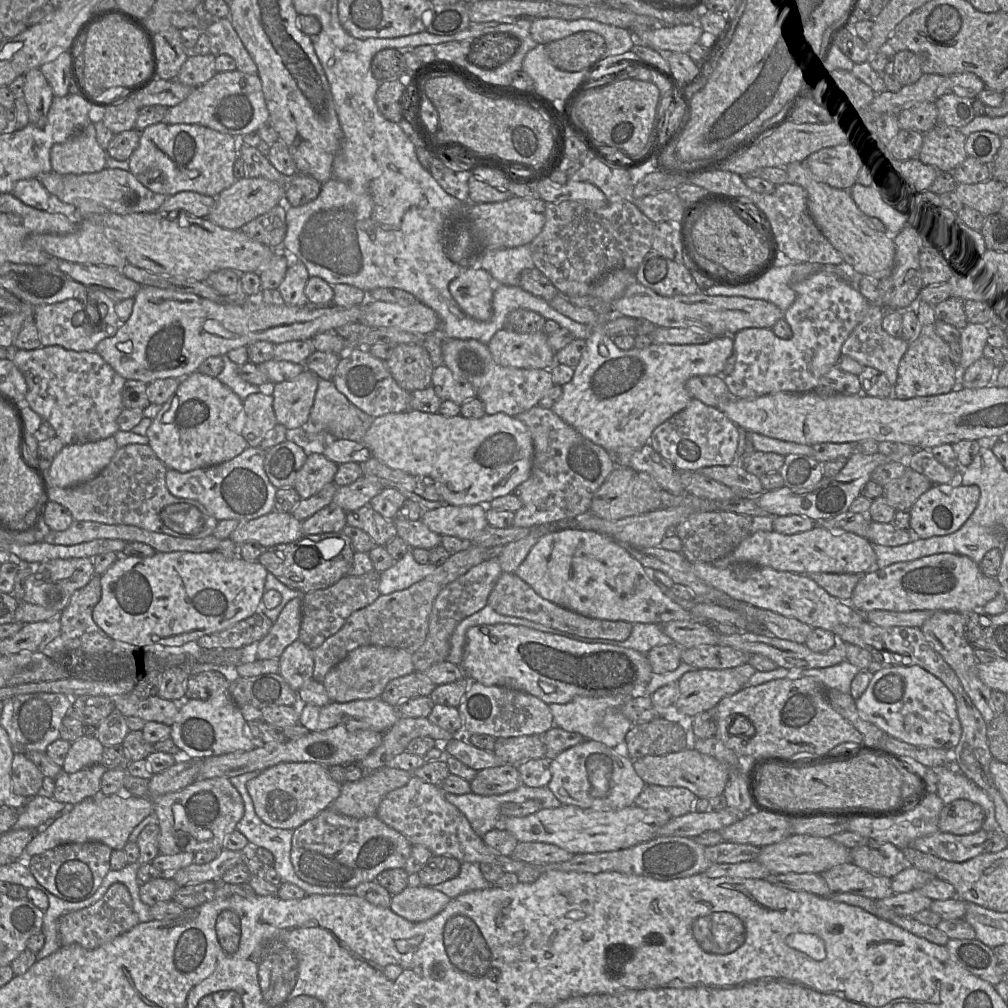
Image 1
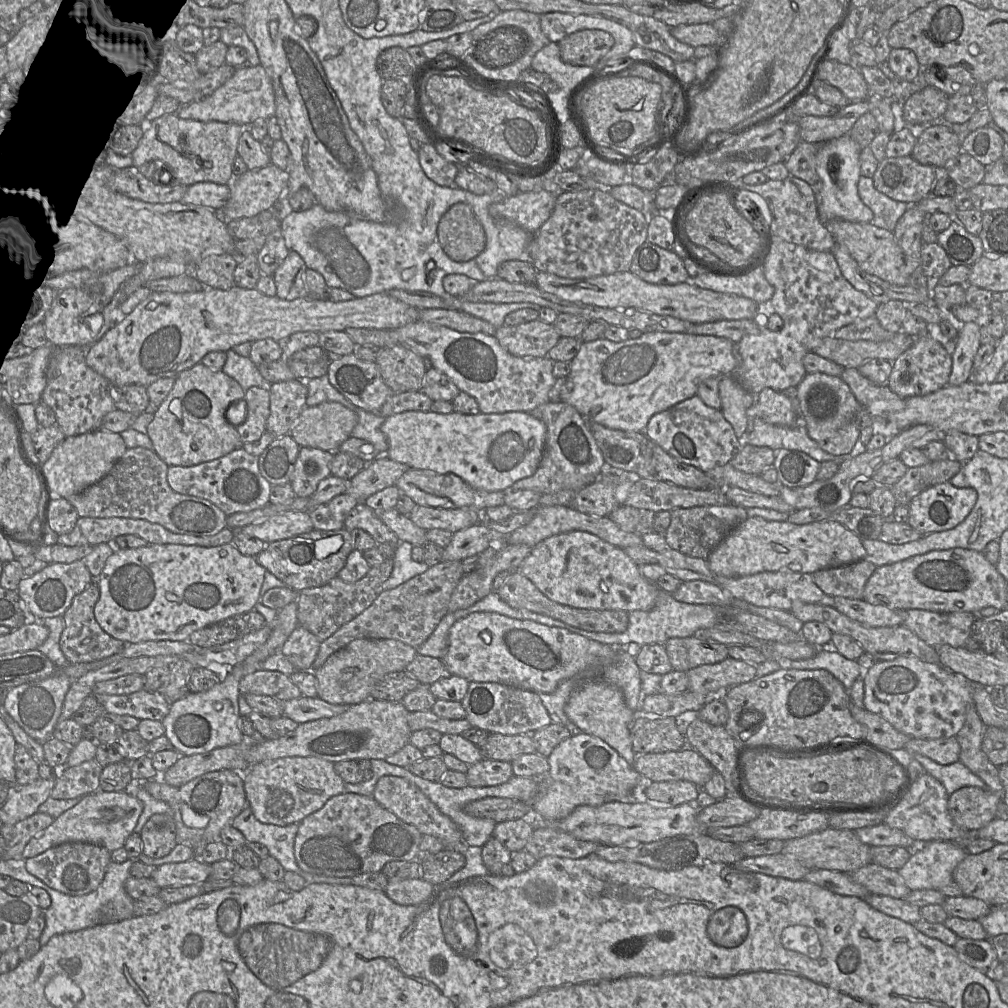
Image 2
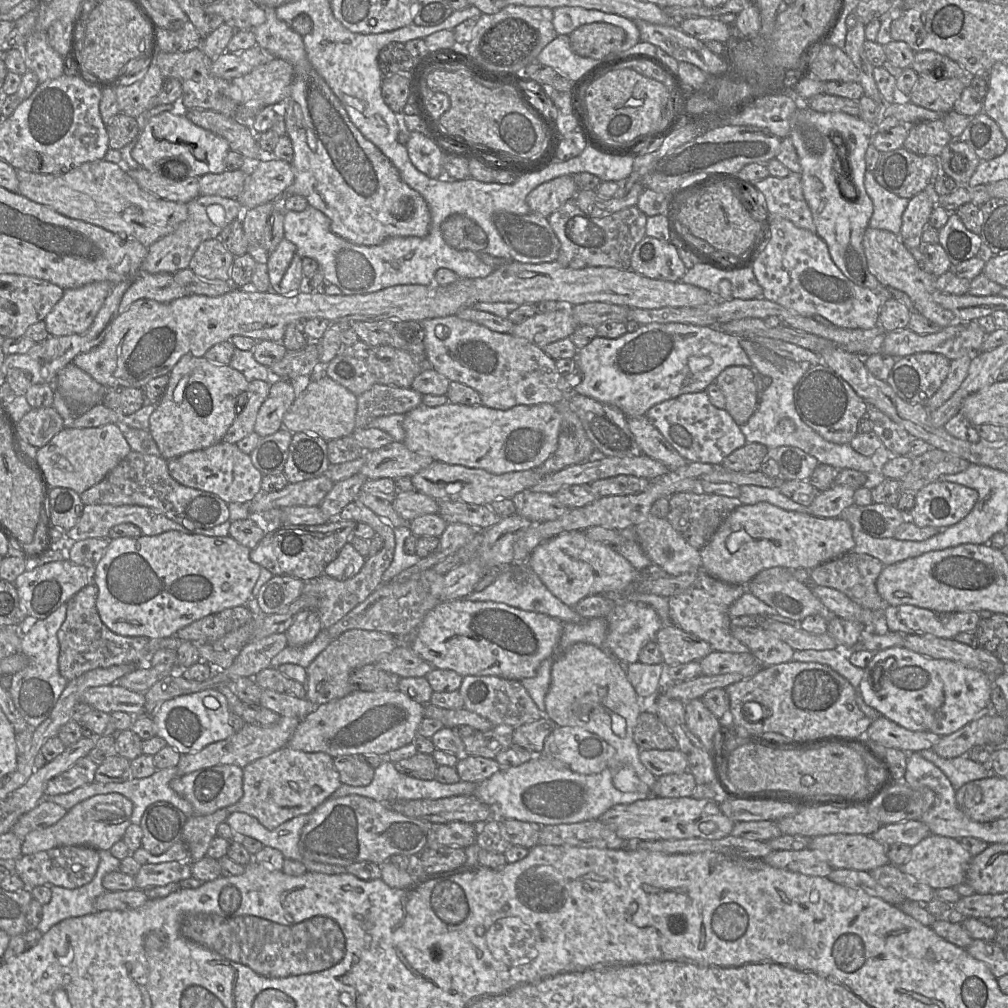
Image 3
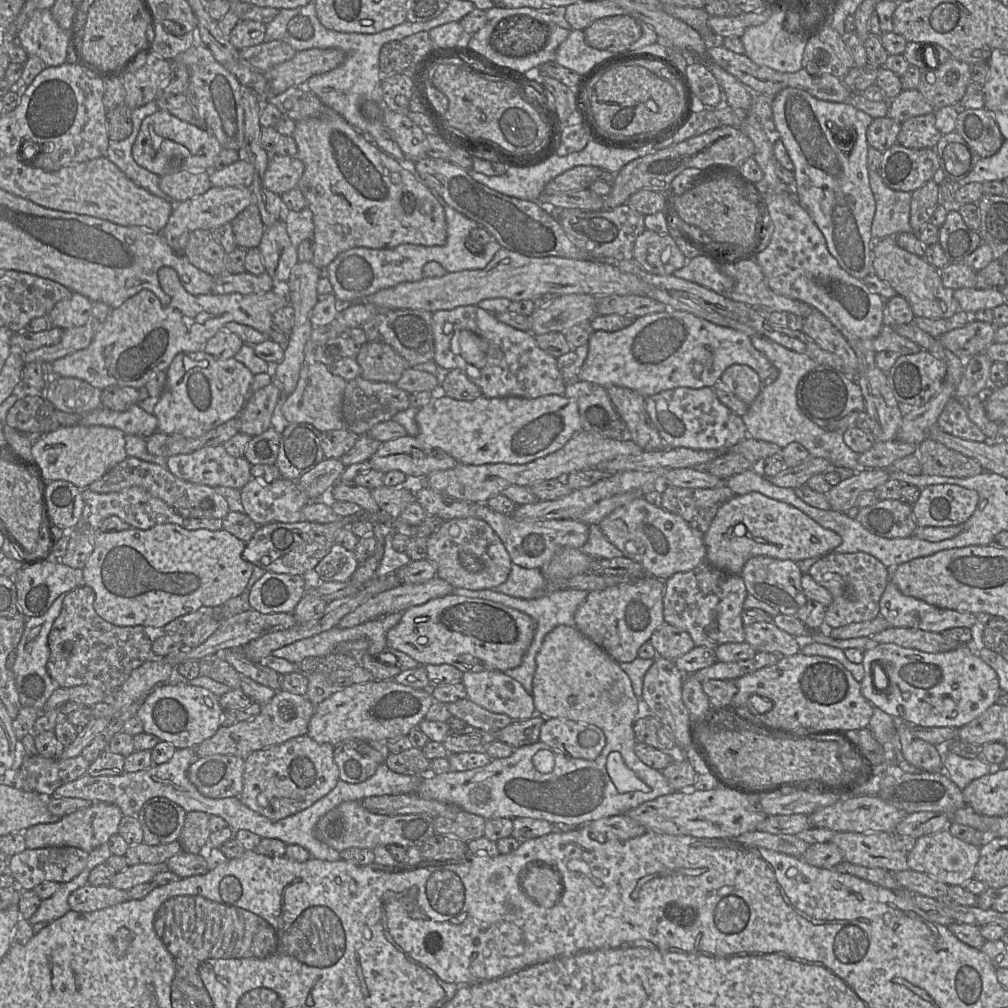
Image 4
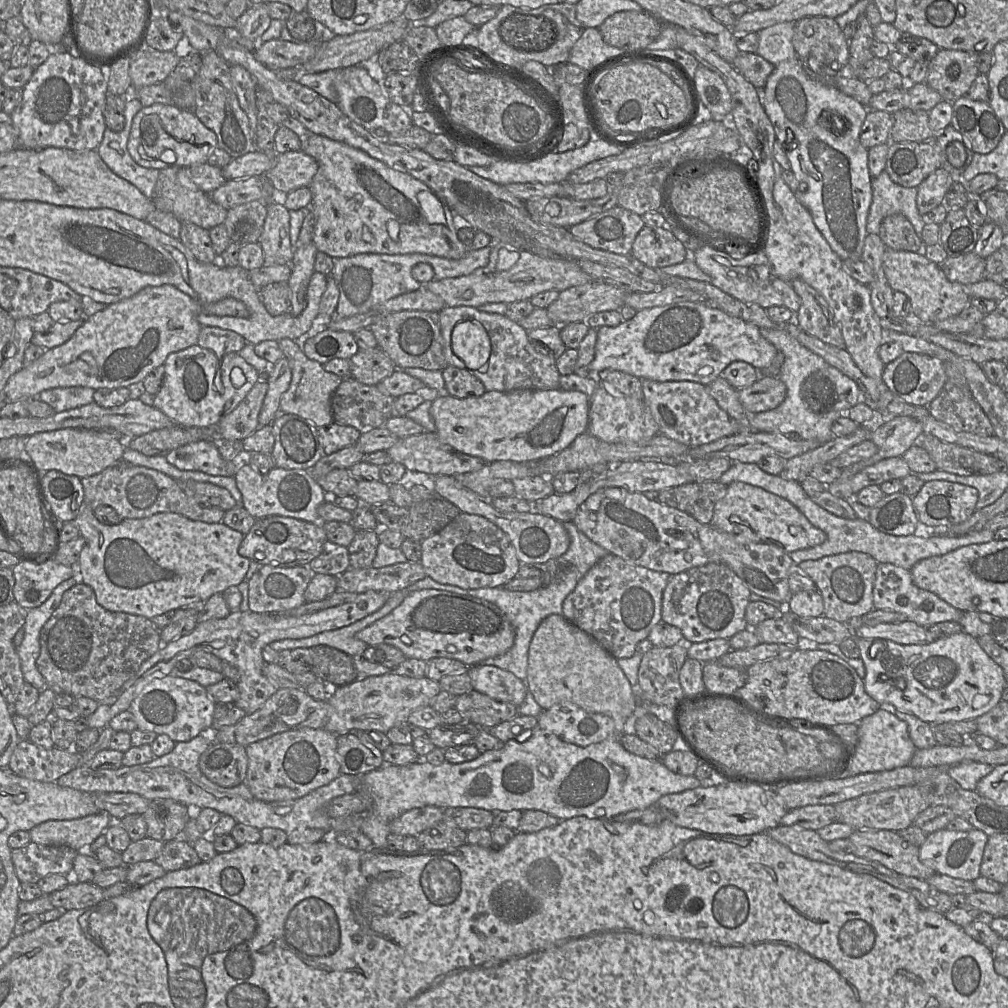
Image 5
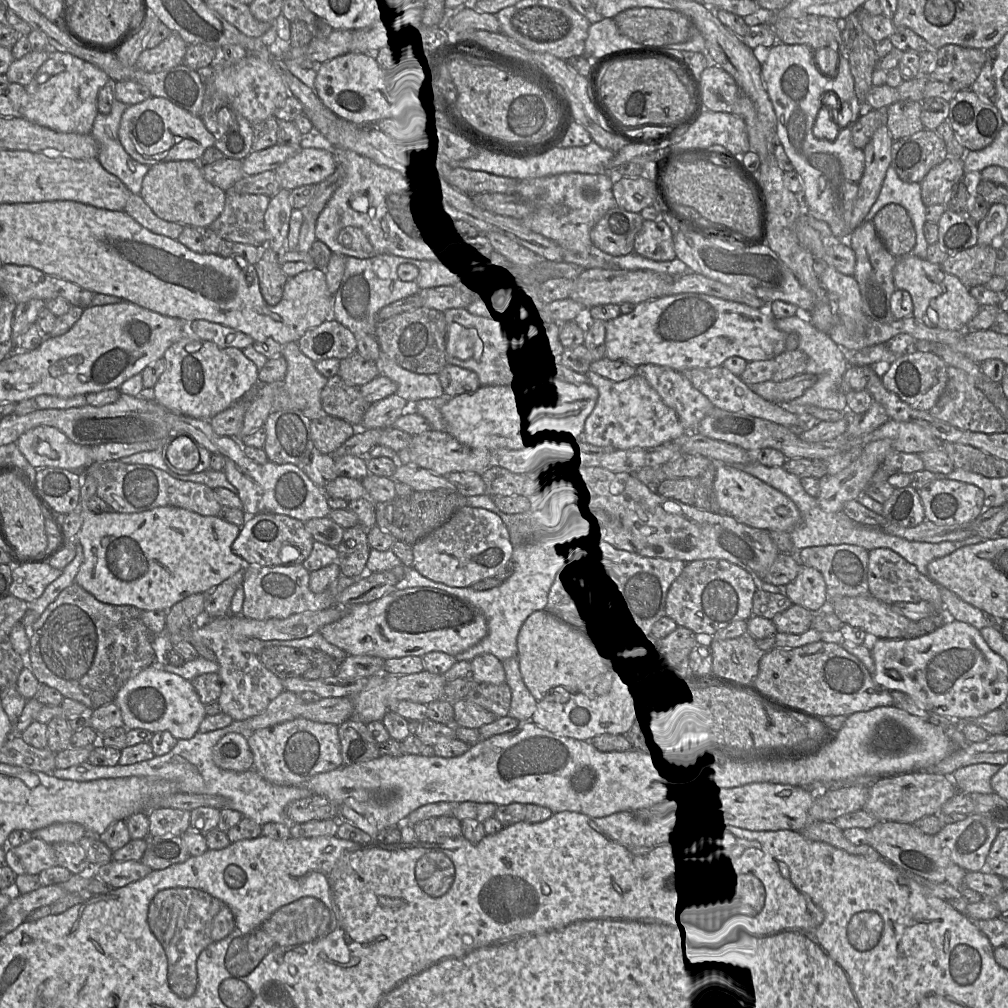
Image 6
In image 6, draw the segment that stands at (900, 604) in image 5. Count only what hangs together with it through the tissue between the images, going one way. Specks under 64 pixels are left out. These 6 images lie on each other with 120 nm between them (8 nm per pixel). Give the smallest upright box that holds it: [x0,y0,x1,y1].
[868,549,942,610]

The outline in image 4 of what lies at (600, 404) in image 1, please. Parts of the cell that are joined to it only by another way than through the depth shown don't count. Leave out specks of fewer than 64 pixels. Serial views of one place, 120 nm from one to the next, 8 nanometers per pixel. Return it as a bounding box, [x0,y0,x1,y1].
[579,309,772,397]

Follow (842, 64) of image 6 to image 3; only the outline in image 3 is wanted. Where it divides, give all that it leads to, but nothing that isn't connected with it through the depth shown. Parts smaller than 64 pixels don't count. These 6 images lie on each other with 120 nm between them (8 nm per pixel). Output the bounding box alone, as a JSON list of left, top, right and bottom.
[789,101,892,299]

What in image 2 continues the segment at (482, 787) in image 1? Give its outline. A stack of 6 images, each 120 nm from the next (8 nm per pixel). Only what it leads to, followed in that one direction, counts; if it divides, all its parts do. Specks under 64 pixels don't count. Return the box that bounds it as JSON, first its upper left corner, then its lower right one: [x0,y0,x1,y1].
[466,758,512,787]

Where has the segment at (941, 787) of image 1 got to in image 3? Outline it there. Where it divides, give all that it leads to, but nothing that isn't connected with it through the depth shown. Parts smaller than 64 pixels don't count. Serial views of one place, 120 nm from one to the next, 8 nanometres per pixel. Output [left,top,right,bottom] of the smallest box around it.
[919,749,992,790]

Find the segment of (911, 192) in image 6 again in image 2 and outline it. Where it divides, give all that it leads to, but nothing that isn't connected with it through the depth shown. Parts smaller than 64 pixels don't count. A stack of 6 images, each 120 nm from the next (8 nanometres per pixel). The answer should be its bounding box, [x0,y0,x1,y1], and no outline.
[858,176,910,232]

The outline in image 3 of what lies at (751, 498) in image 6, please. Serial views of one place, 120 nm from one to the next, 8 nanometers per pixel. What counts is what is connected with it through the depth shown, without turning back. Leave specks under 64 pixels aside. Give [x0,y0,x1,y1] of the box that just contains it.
[700,502,853,585]

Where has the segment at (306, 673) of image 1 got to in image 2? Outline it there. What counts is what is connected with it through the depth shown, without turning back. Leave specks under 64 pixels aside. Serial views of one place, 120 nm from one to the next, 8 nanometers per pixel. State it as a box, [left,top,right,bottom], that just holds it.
[281,625,320,671]

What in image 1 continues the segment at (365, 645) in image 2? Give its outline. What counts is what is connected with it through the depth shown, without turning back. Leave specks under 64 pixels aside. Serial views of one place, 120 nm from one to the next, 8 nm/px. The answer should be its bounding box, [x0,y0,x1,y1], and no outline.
[322,646,413,703]

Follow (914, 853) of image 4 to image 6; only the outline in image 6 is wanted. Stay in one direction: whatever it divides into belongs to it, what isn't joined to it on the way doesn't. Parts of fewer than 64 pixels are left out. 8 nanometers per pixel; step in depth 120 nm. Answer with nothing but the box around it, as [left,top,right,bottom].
[936,813,999,872]

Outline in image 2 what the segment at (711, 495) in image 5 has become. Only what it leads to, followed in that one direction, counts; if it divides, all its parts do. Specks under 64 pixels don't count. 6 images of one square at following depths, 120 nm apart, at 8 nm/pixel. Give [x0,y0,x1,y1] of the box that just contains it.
[663,503,747,559]

